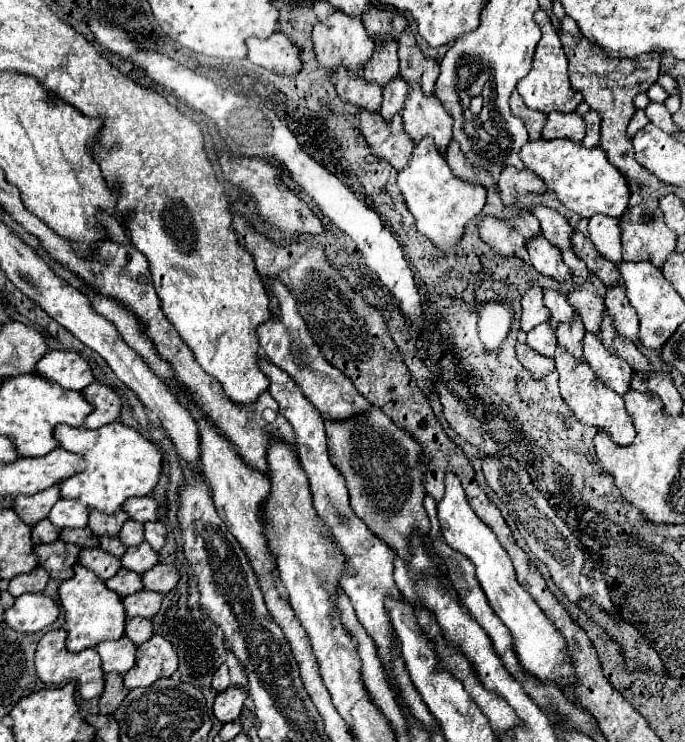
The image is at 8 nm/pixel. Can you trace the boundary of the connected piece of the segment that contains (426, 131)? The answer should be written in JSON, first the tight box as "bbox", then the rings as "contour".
{"bbox":[402,84,452,154],"contour":[[[414,84],[408,90],[408,100],[402,110],[404,118],[404,132],[414,142],[420,142],[422,138],[432,138],[436,148],[446,154],[448,142],[452,140],[452,116],[444,110],[444,106],[438,102],[438,98],[424,96],[420,86]]]}

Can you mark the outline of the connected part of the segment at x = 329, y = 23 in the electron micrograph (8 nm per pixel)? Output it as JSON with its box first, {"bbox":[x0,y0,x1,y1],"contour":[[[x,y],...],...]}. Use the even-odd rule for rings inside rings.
{"bbox":[312,10,374,76],"contour":[[[340,10],[332,12],[332,16],[326,22],[316,22],[312,32],[312,46],[314,46],[314,54],[320,68],[336,72],[338,66],[344,66],[354,76],[360,76],[360,70],[374,54],[374,42],[368,38],[362,26],[362,20],[350,18]]]}

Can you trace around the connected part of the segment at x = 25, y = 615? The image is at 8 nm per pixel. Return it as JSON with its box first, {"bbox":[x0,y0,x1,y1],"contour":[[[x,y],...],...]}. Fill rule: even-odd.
{"bbox":[4,594,58,632],"contour":[[[22,594],[16,598],[14,606],[4,610],[4,622],[8,626],[12,626],[12,630],[16,632],[38,632],[42,628],[46,628],[48,624],[52,624],[58,618],[58,606],[54,600],[50,600],[44,594]]]}

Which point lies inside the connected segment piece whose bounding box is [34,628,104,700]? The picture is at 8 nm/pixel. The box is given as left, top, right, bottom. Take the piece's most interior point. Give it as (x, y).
(54, 664)

